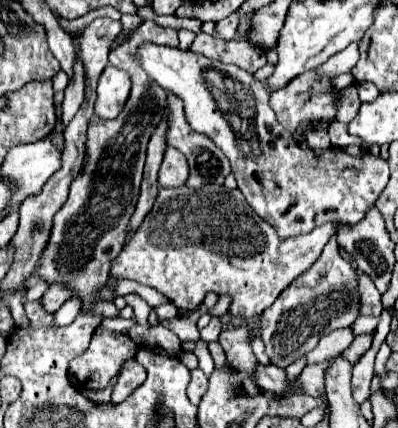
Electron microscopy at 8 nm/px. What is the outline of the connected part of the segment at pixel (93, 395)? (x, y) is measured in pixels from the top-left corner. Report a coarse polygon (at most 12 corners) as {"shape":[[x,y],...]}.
{"shape":[[118,373],[102,390],[93,391],[81,388],[80,392],[94,403],[107,403],[111,400],[112,389]]}

